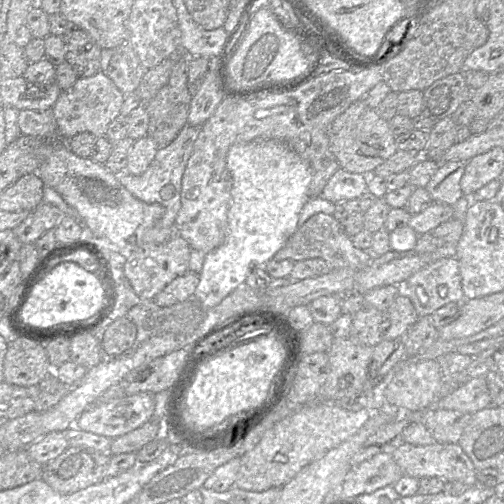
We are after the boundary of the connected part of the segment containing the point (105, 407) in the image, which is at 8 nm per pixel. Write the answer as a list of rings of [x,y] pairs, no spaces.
[[[125,394],[105,403],[94,403],[78,417],[74,426],[114,439],[141,427],[154,417],[154,411],[153,394]]]

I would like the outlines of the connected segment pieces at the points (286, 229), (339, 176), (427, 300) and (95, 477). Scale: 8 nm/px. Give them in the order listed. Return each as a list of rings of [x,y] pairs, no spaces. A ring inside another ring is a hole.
[[[273,139],[255,140],[248,143],[233,144],[226,156],[231,187],[231,205],[227,213],[227,236],[216,249],[205,255],[199,283],[194,299],[206,309],[219,304],[226,296],[244,285],[251,269],[263,267],[281,250],[298,228],[298,219],[308,197],[312,180],[309,164],[284,142]]]
[[[339,168],[327,182],[320,197],[334,204],[359,199],[367,191],[368,180],[367,175]]]
[[[456,257],[442,258],[419,270],[403,284],[403,292],[413,303],[419,318],[429,318],[449,303],[466,301]],[[440,285],[448,288],[445,298],[438,294]]]
[[[69,446],[57,458],[43,465],[41,479],[60,494],[73,494],[98,484],[107,478],[111,457],[110,452],[99,451],[85,446]]]

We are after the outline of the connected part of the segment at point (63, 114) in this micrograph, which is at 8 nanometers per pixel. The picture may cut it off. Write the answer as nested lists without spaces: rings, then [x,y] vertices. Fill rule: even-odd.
[[[104,71],[78,78],[70,88],[61,91],[52,108],[58,140],[70,140],[82,132],[89,132],[97,138],[105,136],[110,123],[121,113],[124,100],[125,95]]]

